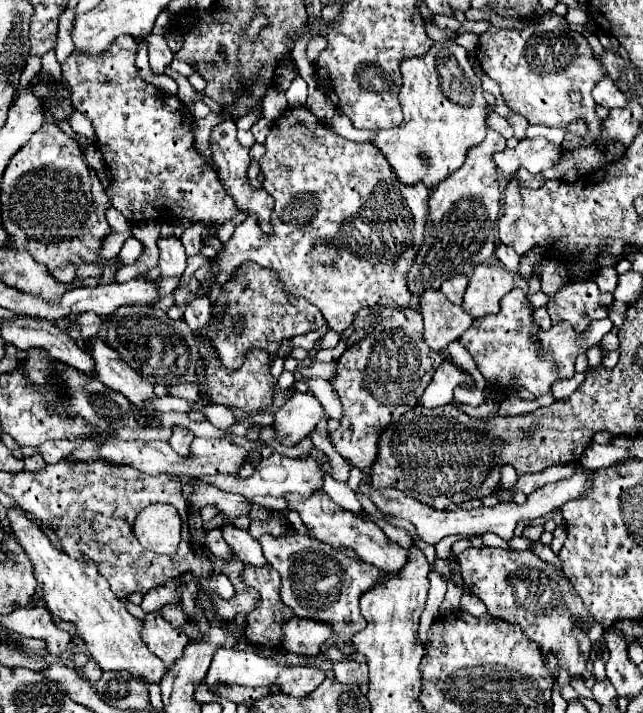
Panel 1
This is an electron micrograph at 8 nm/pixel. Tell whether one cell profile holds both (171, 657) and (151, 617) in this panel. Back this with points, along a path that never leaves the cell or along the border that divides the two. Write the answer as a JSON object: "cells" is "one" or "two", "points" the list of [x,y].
{"cells":"one","points":[[160,646]]}

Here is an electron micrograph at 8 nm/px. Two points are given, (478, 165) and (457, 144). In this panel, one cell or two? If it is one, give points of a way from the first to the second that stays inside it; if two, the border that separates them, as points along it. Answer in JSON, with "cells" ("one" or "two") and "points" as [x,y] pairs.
{"cells":"two","points":[[431,189],[436,187],[442,180],[448,178],[452,172],[462,167],[467,151],[472,146],[484,141],[487,126]]}

